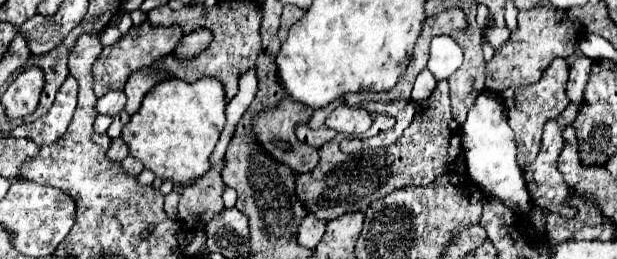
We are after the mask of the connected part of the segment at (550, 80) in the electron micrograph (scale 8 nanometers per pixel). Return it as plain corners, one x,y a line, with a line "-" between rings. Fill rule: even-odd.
556,58
542,74
542,78
536,84
530,84
526,88
518,88
514,92
514,104
508,108
508,124
516,134
516,144
518,144
518,164
522,170
526,170
536,154
540,152
540,140
542,140
542,128
548,120
556,118
568,104
566,96
566,82
568,82
568,62
564,58

